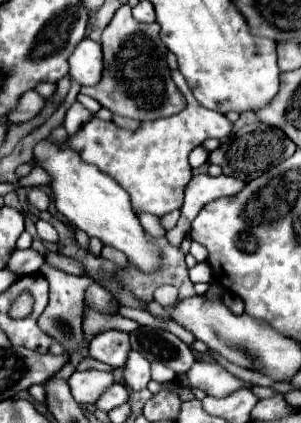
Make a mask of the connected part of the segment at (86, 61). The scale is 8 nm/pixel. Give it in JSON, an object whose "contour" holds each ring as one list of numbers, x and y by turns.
{"contour":[[84,38,72,56,70,62,70,78,80,86,96,86,102,76,102,46,90,38]]}

